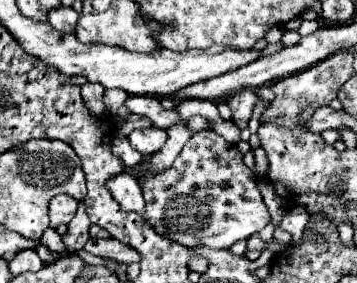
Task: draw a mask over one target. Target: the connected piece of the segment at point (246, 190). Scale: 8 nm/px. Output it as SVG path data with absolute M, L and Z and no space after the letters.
M213 130L195 134L171 168L143 182L141 188L147 202L147 224L157 234L187 248L229 248L237 240L257 234L271 222L257 188L257 178L245 166L243 154Z

